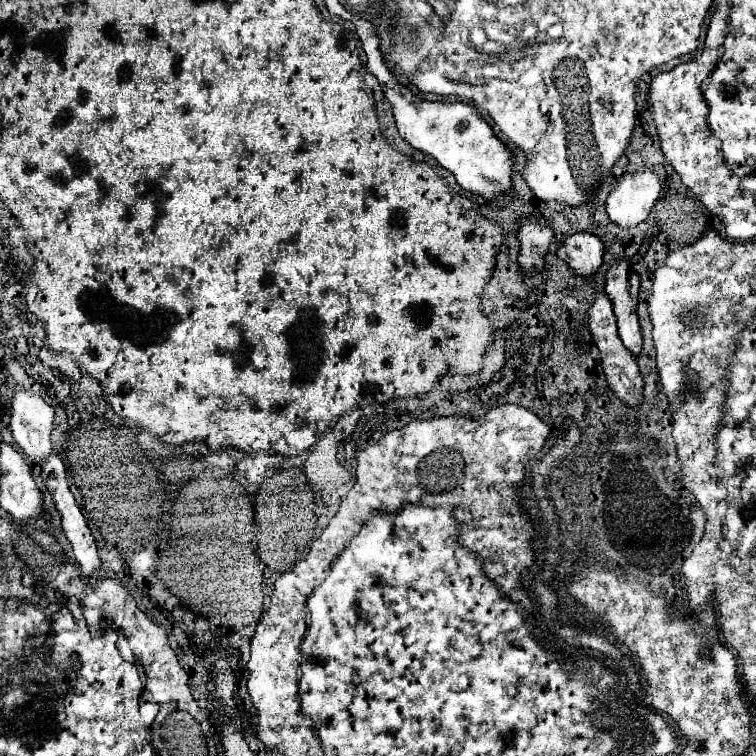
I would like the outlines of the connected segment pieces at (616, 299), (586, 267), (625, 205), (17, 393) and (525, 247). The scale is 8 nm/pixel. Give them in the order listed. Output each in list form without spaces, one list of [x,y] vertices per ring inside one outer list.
[[[618,258],[606,272],[606,294],[614,304],[614,314],[618,318],[618,334],[626,348],[638,356],[642,350],[640,324],[636,316],[638,306],[638,288],[640,276],[632,272],[628,260]]]
[[[574,232],[558,246],[556,256],[570,264],[570,268],[580,276],[592,276],[602,264],[602,242],[590,232]]]
[[[638,170],[616,178],[614,190],[606,200],[608,218],[620,226],[630,228],[644,222],[660,196],[660,182],[652,170]]]
[[[18,386],[10,398],[10,428],[16,444],[32,462],[42,462],[52,454],[50,430],[54,410],[32,390]]]
[[[534,218],[522,220],[522,254],[518,256],[518,262],[524,272],[544,268],[544,254],[548,252],[548,244],[554,240],[552,228],[548,228],[542,220],[532,220]]]

